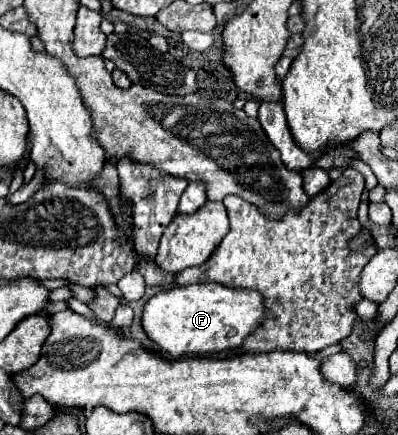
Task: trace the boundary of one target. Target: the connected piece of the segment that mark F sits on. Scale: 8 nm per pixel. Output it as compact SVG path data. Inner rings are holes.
M222 284L174 286L152 296L142 308L142 328L146 336L174 358L234 350L262 320L264 300L256 290L236 290Z

